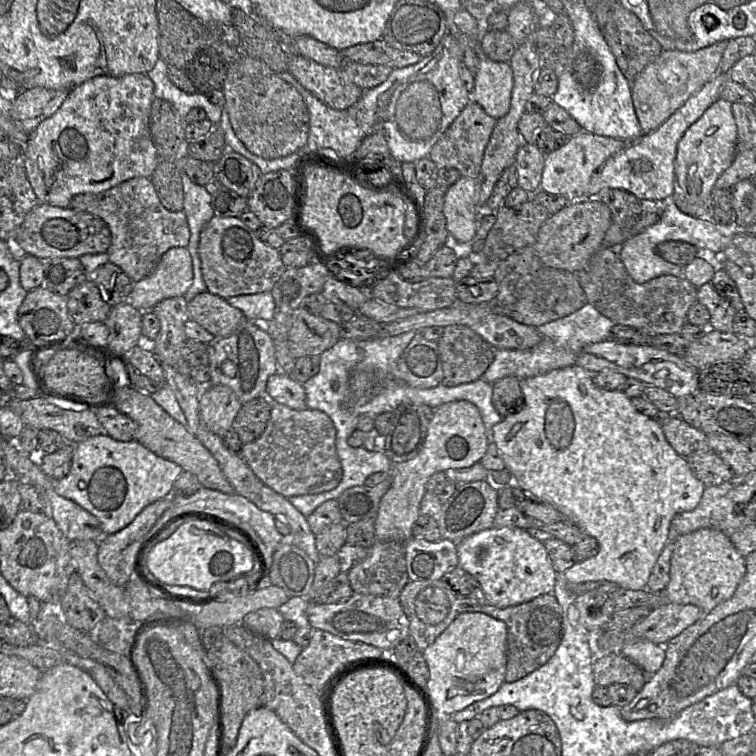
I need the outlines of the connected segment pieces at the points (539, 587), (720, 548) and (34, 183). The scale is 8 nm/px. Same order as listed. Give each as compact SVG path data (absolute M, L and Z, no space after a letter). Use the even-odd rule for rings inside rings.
M491 527L457 543L458 567L475 577L488 604L505 608L554 591L557 572L543 542L519 527Z
M702 528L673 542L670 581L662 595L666 603L693 604L706 613L732 597L745 573L745 557L731 540L720 530Z
M134 73L121 77L113 76L96 76L69 91L68 97L61 107L49 118L42 121L37 128L29 135L29 139L23 148L21 163L25 167L25 171L29 182L39 200L44 203L61 208L69 207L70 201L78 194L97 194L109 190L118 184L134 177L148 177L153 174L160 159L151 139L149 129L149 116L154 96L154 83L147 74Z

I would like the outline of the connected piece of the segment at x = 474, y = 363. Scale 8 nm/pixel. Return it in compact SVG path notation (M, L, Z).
M465 325L444 327L437 345L443 371L441 384L448 387L480 379L495 355L495 349Z

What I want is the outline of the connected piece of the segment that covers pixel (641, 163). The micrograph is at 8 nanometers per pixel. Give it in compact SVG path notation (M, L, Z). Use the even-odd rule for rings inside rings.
M718 72L656 130L632 140L625 149L610 157L593 174L587 188L587 197L597 197L608 188L619 188L634 194L640 200L672 198L675 192L674 163L678 141L685 131L719 99L720 88L727 79L728 73Z

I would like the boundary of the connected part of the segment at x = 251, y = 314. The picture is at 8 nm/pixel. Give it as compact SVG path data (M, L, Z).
M270 291L233 296L227 303L241 310L247 320L268 324L275 313L275 303Z

